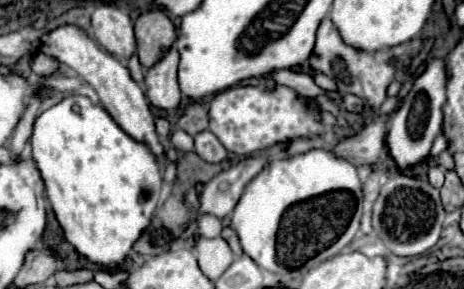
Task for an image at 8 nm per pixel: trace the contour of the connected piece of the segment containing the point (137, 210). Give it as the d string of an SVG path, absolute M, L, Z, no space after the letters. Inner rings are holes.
M65 97L61 103L47 109L37 121L31 135L33 159L45 181L47 199L57 215L57 221L65 233L65 239L75 247L75 251L95 265L115 269L127 259L135 241L141 237L143 229L151 223L157 209L161 191L161 169L153 153L145 143L131 139L107 111L93 105L87 97ZM73 107L79 107L73 111Z

